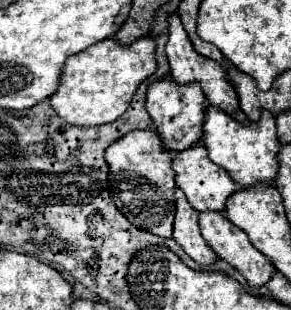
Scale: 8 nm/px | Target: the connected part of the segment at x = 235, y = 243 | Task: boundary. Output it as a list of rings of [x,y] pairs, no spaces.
[[[201,213],[201,215],[199,215],[199,225],[201,225],[201,235],[203,235],[203,239],[209,243],[209,247],[211,247],[221,259],[225,259],[231,267],[235,267],[235,269],[247,279],[247,283],[249,283],[251,287],[261,287],[261,285],[265,285],[265,283],[273,277],[273,273],[275,273],[273,263],[269,263],[269,259],[267,259],[265,255],[261,255],[261,253],[251,245],[251,241],[247,239],[247,235],[245,235],[239,227],[235,227],[229,219],[225,219],[223,213]]]

